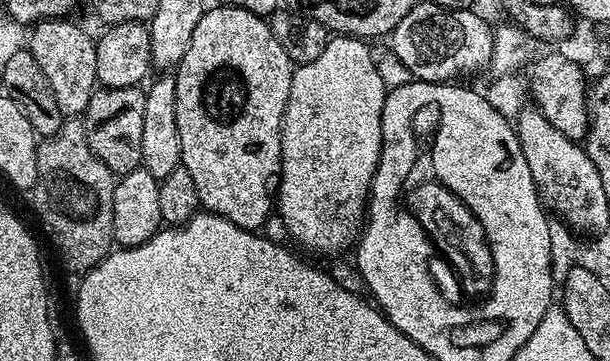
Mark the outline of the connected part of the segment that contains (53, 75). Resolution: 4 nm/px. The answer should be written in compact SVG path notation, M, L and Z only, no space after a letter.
M73 18L64 19L44 19L33 24L29 32L28 49L32 57L36 57L36 65L40 65L40 70L44 72L44 77L48 77L48 85L52 89L52 97L56 97L56 105L60 105L63 116L78 117L83 114L92 101L92 93L99 86L96 77L96 49L95 40L90 39L90 35L78 23L73 23Z

